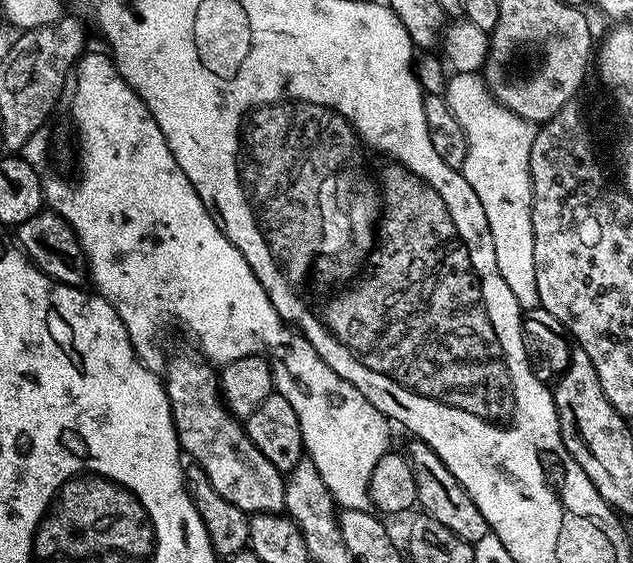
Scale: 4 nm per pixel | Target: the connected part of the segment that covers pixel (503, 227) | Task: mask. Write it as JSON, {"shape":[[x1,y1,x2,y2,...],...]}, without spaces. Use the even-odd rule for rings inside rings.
{"shape":[[453,72,445,85,444,97,447,106,451,106,451,114,459,118,459,126,463,126,463,134,469,143,467,158,459,171,469,183,469,188,475,190,477,204,483,206,487,235,493,243,493,259,501,267,503,282,507,290,515,294,515,302,519,302,521,309,536,309,539,305,539,286,535,286,535,234,531,226,533,187,529,173,531,142,535,142,537,133,534,121,519,118,519,114,507,110,507,106,496,100,481,72]]}

